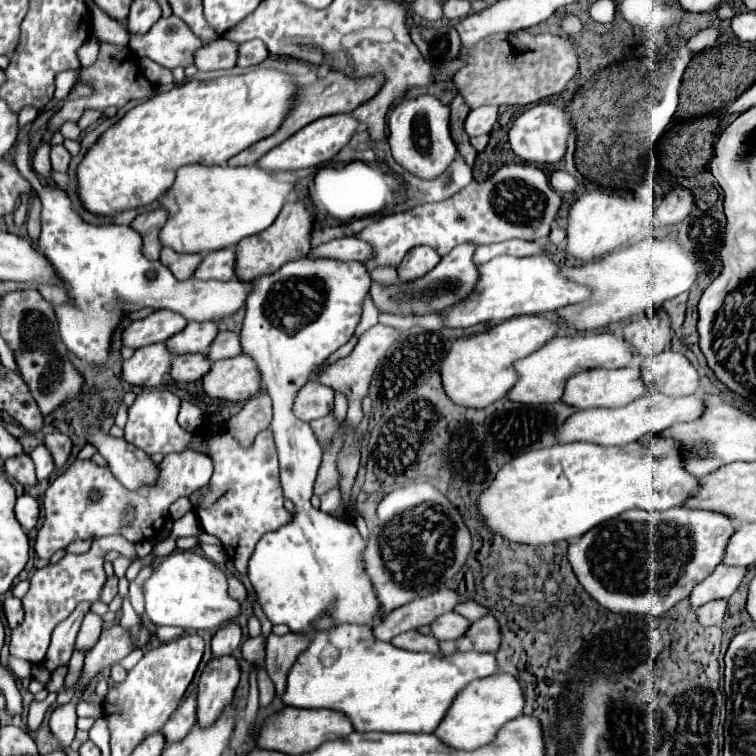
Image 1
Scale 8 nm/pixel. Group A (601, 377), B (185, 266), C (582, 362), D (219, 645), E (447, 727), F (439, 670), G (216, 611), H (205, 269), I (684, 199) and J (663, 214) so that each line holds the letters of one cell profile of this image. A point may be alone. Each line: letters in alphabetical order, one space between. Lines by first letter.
A
B
C
D
E
F
G
H
I J

